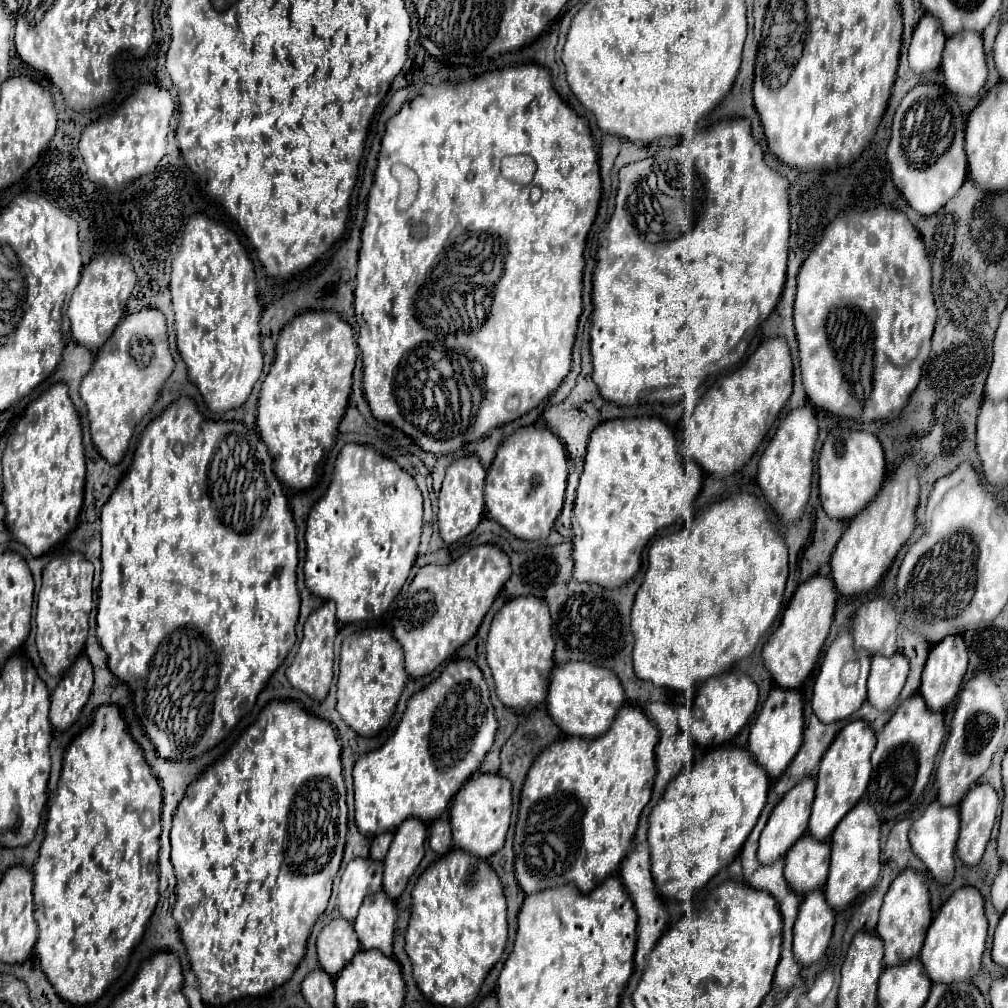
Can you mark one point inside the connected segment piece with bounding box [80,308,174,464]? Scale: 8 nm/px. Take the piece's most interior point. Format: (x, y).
(125, 380)

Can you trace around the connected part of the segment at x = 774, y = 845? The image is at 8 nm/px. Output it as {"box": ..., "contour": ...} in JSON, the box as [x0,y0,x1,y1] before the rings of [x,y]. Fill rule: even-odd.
{"box":[758,778,816,864],"contour":[[[804,778],[802,782],[798,782],[792,790],[788,790],[788,796],[784,796],[776,808],[772,810],[762,834],[760,834],[760,842],[758,842],[758,858],[760,862],[764,864],[770,864],[778,858],[782,858],[792,842],[796,842],[808,828],[808,818],[810,818],[810,806],[812,806],[812,800],[814,800],[814,788],[816,788],[816,782],[814,778]]]}

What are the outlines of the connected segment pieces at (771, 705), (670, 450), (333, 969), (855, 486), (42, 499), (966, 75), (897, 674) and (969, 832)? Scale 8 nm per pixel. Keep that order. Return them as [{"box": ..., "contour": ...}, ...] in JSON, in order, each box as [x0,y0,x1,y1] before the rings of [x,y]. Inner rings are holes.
[{"box":[750,688,804,778],"contour":[[[772,688],[756,722],[750,728],[750,752],[756,758],[760,766],[772,776],[778,778],[796,752],[802,746],[802,730],[804,730],[804,716],[802,716],[802,696],[798,690],[784,690],[784,688]]]},{"box":[572,417,702,588],"contour":[[[657,417],[614,418],[596,426],[588,438],[584,472],[576,490],[572,530],[574,530],[574,574],[580,582],[596,582],[606,588],[620,588],[640,568],[642,548],[678,516],[688,512],[702,480],[686,480],[676,438]]]},{"box":[318,918,360,976],"contour":[[[334,918],[318,934],[318,962],[322,970],[336,976],[360,950],[354,926],[346,918]]]},{"box":[818,428,884,520],"contour":[[[832,428],[818,456],[818,490],[824,512],[836,520],[850,520],[878,494],[884,480],[884,452],[878,438],[870,432]]]},{"box":[2,386,86,556],"contour":[[[50,386],[29,404],[22,418],[25,416],[32,418],[26,425],[16,425],[4,448],[2,502],[6,506],[8,530],[34,556],[42,556],[78,524],[84,498],[86,456],[80,418],[68,398],[68,386]]]},{"box":[940,32,988,96],"contour":[[[964,32],[948,38],[940,70],[950,92],[958,96],[976,96],[988,76],[982,36]]]},{"box":[868,652,908,710],"contour":[[[896,652],[890,658],[872,656],[872,668],[868,678],[868,702],[878,710],[890,708],[892,702],[900,696],[906,676],[908,660],[902,652]]]},{"box":[956,784,998,866],"contour":[[[976,784],[960,802],[960,838],[956,854],[966,866],[976,866],[990,840],[998,812],[998,794],[990,784]]]}]

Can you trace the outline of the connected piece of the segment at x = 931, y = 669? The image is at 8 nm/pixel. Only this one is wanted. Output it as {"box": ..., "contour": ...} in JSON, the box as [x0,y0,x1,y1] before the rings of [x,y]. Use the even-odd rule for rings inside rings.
{"box":[920,636,968,710],"contour":[[[946,636],[932,646],[920,684],[920,694],[932,710],[942,710],[956,698],[966,666],[968,652],[962,636]]]}

